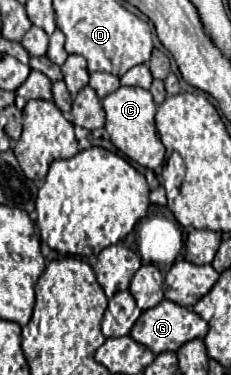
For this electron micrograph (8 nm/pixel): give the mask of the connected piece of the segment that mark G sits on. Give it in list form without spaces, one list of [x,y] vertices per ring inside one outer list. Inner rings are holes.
[[[165,299],[157,307],[151,307],[141,313],[141,317],[137,319],[137,323],[131,329],[131,337],[137,343],[149,347],[155,355],[159,355],[165,351],[177,351],[183,343],[187,343],[191,339],[203,339],[207,335],[207,331],[209,331],[209,325],[197,313]]]

